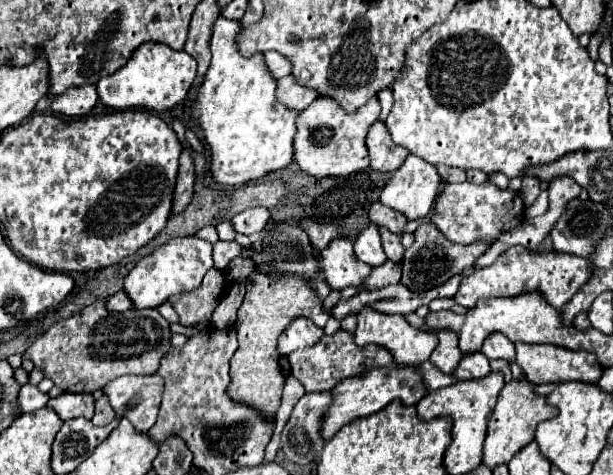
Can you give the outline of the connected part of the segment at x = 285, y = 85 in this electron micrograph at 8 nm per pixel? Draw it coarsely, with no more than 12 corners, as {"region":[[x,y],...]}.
{"region":[[294,77],[278,79],[276,97],[294,111],[304,111],[314,89]]}

